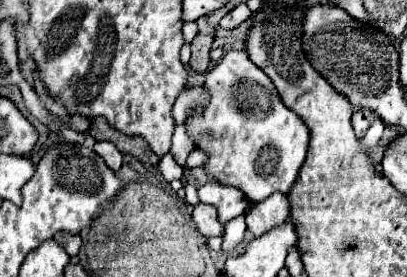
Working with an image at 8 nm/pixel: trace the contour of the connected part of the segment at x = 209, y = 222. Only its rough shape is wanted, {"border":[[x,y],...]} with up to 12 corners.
{"border":[[197,204],[193,220],[203,236],[223,236],[217,210]]}

